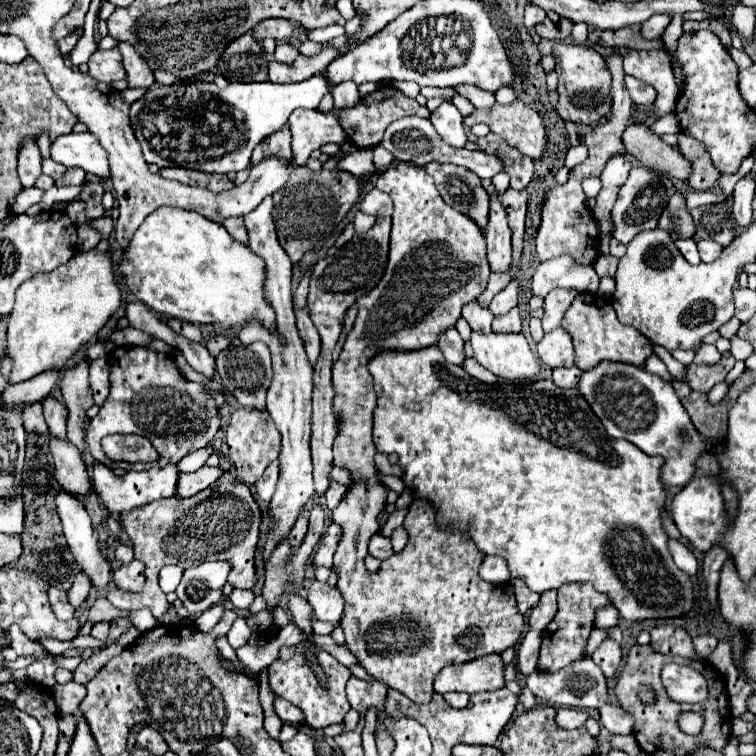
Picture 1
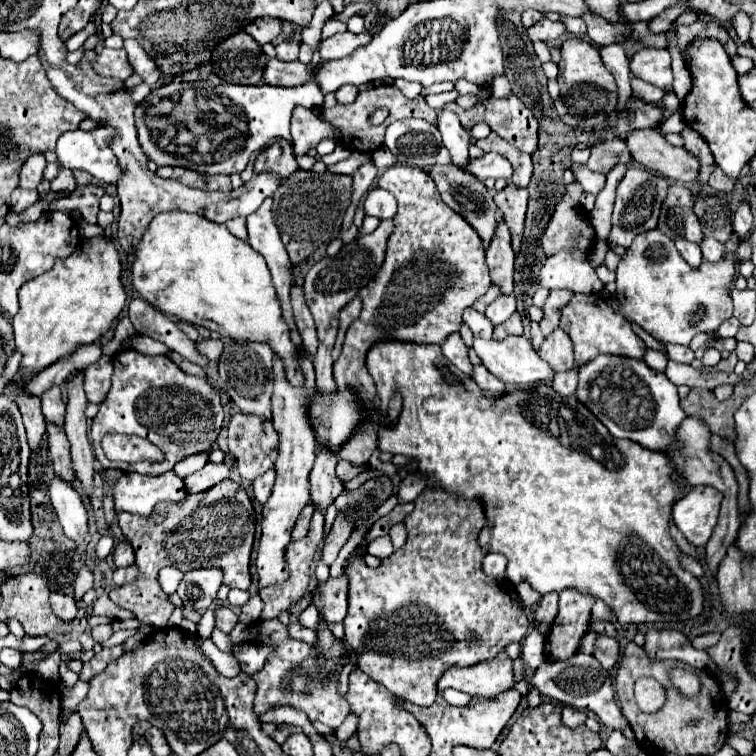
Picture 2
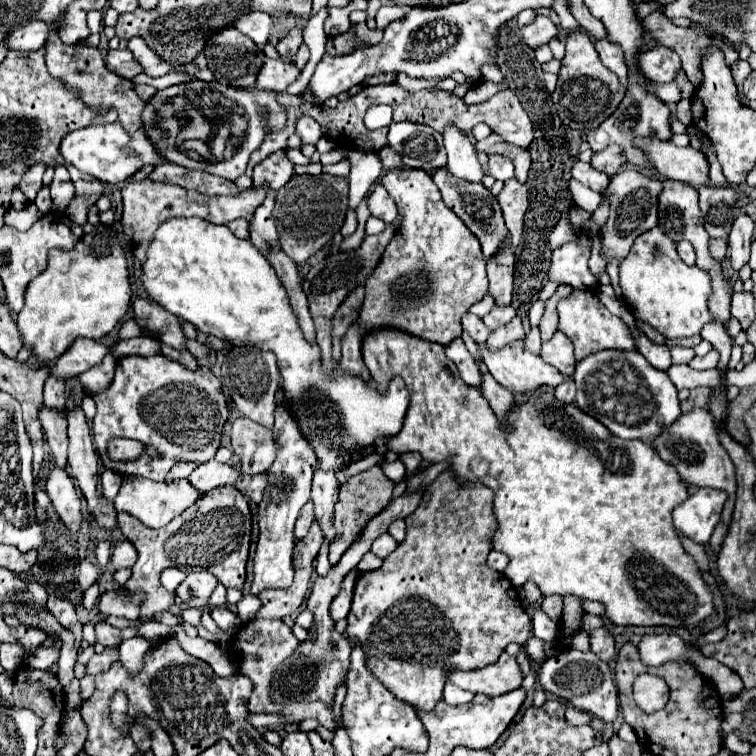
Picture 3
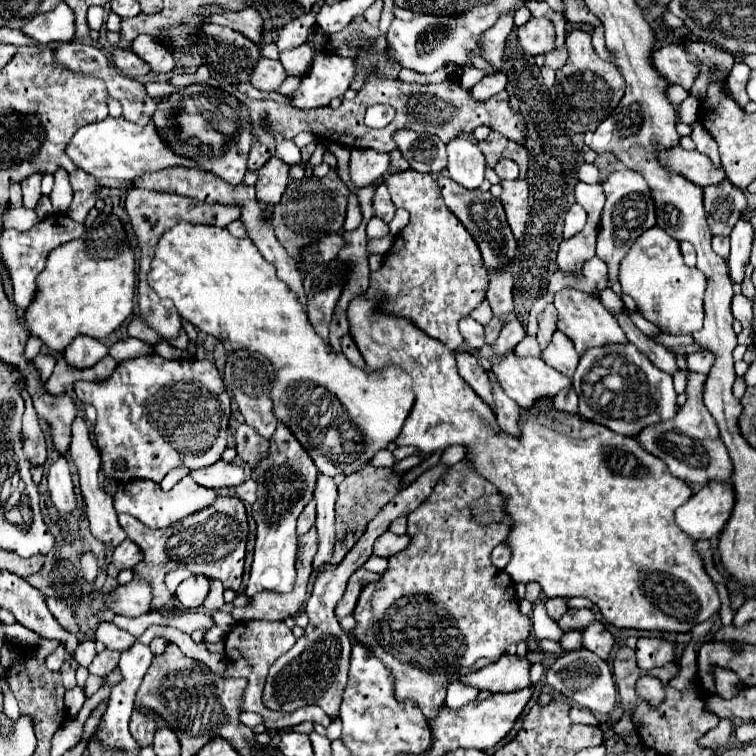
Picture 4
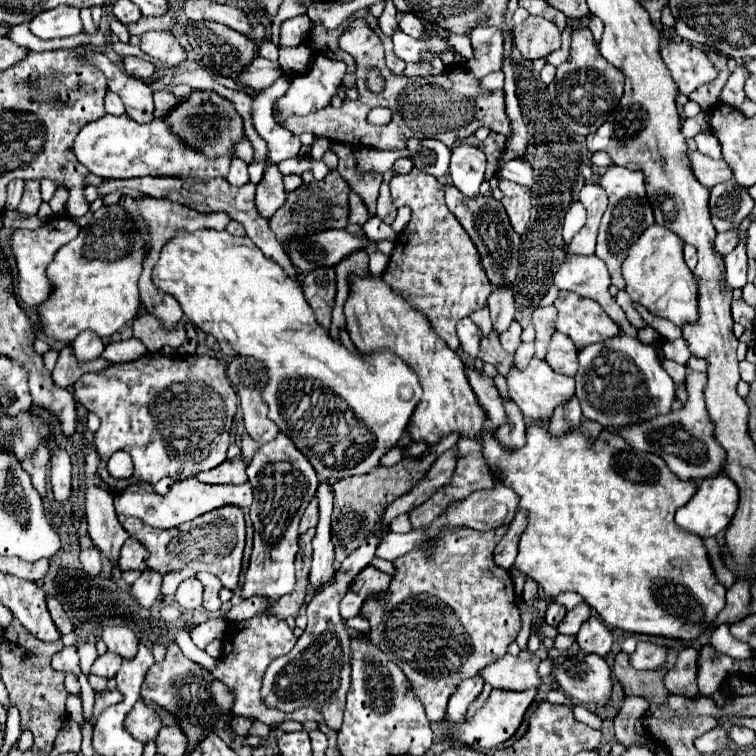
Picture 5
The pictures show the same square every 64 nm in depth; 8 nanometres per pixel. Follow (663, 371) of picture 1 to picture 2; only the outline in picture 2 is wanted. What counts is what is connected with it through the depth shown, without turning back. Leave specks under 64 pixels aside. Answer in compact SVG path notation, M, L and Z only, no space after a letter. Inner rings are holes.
M646 348L646 352L644 352L644 362L646 362L652 370L656 370L656 372L664 372L664 370L666 370L668 356L666 356L666 352L662 352L662 350Z

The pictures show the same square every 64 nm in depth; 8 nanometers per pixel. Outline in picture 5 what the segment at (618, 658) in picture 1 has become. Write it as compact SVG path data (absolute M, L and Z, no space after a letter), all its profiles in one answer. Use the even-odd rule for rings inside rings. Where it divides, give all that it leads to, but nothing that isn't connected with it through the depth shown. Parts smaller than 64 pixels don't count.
M592 616L582 624L582 630L578 632L578 646L584 654L606 656L612 648L612 634L600 618Z

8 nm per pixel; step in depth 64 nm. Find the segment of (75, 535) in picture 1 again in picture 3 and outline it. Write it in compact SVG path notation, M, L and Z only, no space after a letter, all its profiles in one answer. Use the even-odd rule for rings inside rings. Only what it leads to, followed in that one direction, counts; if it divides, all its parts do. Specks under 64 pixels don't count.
M54 468L48 474L46 480L46 492L50 496L56 512L64 520L66 528L70 532L76 532L82 524L82 514L80 514L80 498L78 492L72 484L72 478L64 468Z

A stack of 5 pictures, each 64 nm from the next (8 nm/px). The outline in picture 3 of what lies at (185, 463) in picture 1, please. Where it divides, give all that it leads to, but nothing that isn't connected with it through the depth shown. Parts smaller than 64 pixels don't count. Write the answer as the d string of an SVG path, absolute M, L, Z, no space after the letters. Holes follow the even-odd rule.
M180 462L180 464L174 464L172 466L172 470L168 472L168 476L166 476L166 484L170 484L170 482L174 482L174 480L178 480L178 478L188 478L190 476L190 472L196 468L198 464L184 464L184 462Z

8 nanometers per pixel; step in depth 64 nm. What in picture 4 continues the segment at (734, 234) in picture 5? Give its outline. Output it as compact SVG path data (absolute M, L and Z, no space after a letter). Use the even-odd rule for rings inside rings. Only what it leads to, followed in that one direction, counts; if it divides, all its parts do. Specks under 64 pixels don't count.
M714 236L712 248L714 248L714 252L716 252L718 256L726 258L726 256L730 254L730 238L728 238L728 236Z

